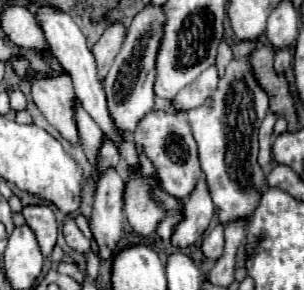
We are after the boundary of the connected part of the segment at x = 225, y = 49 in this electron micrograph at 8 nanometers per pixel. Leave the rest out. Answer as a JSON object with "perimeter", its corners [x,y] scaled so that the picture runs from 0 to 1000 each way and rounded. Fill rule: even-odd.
{"perimeter":[[[734,134],[727,155],[720,155],[720,183],[714,183],[714,252],[720,252],[720,266],[734,266],[734,238],[747,231],[747,217],[753,217],[760,203],[766,203],[760,169],[753,169],[747,141]]]}

